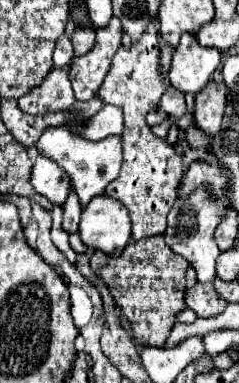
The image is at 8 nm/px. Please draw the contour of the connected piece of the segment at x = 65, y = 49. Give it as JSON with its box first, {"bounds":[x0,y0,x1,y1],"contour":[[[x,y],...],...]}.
{"bounds":[53,35,73,69],"contour":[[[63,35],[57,41],[55,47],[55,55],[53,55],[53,69],[63,69],[65,65],[69,65],[69,61],[73,59],[73,47],[71,47],[71,39],[67,35]]]}

